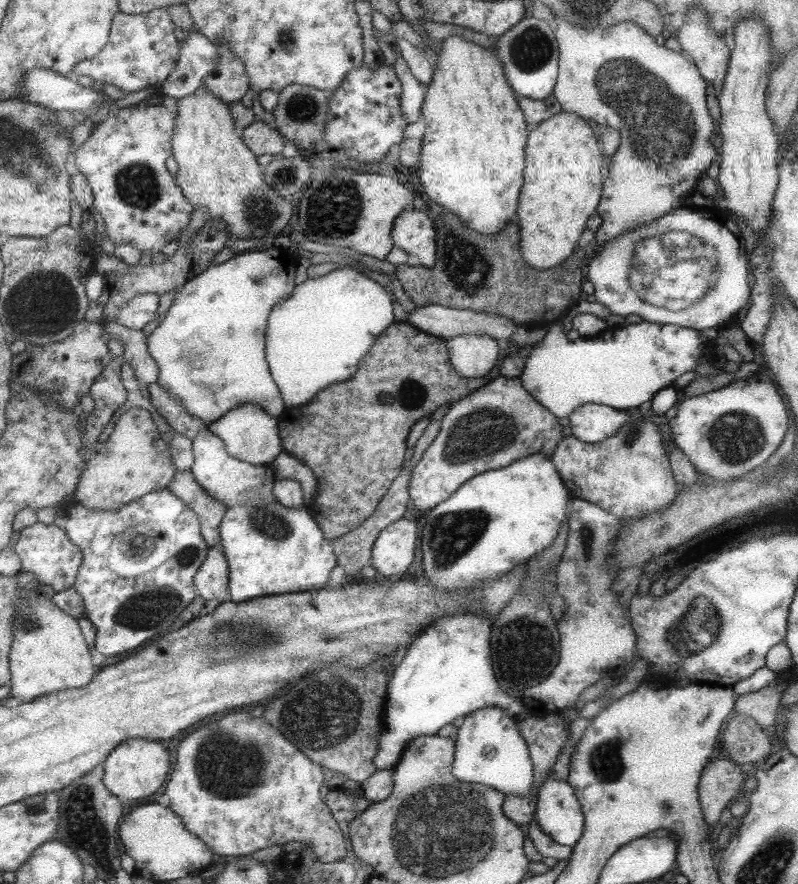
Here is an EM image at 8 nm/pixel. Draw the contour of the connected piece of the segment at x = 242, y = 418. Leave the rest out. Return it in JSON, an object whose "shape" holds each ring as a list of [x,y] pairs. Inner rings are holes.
{"shape":[[[253,403],[236,406],[214,423],[206,427],[225,443],[226,450],[235,458],[252,465],[267,465],[282,451],[278,435],[278,418],[270,417],[261,407]]]}

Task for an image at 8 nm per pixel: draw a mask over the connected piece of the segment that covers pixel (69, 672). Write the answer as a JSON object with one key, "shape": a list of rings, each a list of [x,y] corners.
{"shape":[[[33,596],[33,599],[29,599],[27,602],[23,602],[23,598],[20,598],[16,602],[16,607],[18,611],[14,621],[15,646],[13,646],[10,660],[12,682],[9,684],[11,688],[9,696],[15,700],[15,703],[25,704],[49,693],[90,685],[99,670],[93,664],[90,646],[85,642],[82,627],[77,619],[65,614],[51,599],[41,596]]]}

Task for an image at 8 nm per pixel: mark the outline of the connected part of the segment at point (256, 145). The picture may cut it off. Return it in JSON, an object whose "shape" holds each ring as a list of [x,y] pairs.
{"shape":[[[254,120],[243,128],[242,133],[243,142],[246,142],[246,146],[250,147],[256,155],[271,154],[279,156],[279,152],[283,148],[285,139],[282,135],[262,121]]]}

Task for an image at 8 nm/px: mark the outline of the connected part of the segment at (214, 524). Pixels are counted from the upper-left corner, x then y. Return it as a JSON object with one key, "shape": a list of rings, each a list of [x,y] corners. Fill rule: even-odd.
{"shape":[[[190,469],[175,472],[173,480],[166,488],[195,513],[201,523],[202,538],[207,546],[219,543],[221,539],[219,526],[225,516],[226,507],[202,489]]]}

